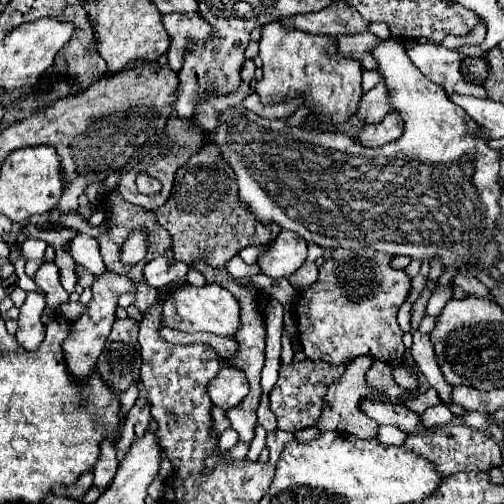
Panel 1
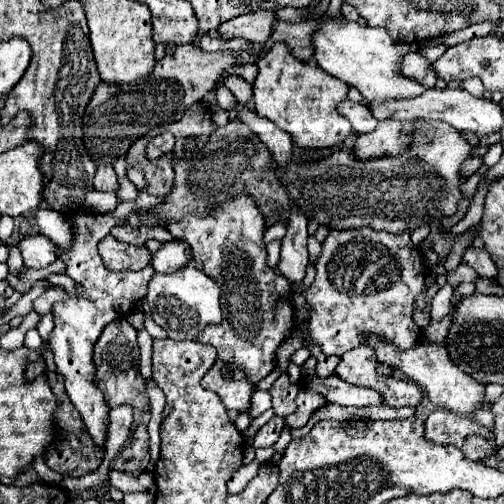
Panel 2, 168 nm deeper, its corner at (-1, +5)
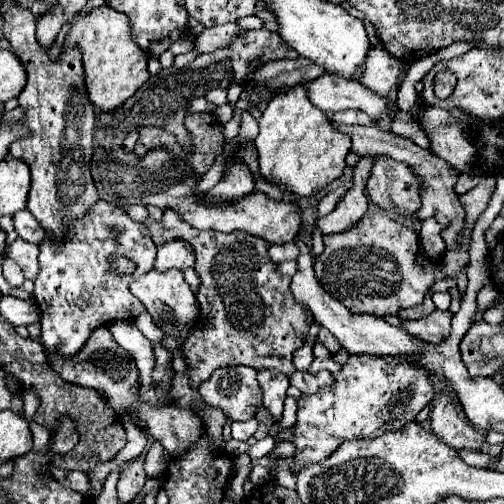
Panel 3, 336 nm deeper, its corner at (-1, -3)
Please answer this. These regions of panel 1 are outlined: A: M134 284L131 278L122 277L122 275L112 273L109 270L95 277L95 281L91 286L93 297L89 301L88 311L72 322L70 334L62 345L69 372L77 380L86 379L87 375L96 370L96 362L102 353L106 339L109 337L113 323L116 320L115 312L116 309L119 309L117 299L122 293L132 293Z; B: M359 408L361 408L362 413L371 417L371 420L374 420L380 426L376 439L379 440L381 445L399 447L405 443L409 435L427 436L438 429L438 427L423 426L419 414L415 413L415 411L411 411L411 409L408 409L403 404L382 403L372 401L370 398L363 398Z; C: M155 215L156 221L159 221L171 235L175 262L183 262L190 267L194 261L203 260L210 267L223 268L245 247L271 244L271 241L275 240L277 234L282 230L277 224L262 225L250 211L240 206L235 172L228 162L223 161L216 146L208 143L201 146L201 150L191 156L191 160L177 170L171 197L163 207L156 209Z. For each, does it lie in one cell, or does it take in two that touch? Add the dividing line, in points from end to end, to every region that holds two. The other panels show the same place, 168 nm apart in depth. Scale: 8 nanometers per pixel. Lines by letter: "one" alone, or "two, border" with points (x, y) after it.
A: one
B: two, border (380, 426), (396, 426), (408, 435)
C: one

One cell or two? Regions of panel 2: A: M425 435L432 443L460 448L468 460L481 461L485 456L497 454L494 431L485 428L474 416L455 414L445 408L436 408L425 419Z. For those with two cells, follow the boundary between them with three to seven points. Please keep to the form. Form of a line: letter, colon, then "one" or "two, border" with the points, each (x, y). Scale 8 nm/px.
A: one

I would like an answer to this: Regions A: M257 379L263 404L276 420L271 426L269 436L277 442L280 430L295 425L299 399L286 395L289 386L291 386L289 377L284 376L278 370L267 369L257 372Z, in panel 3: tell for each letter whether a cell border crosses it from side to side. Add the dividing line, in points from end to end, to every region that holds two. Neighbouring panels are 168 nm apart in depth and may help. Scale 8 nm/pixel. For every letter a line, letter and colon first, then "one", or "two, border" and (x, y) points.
A: two, border (287, 396), (283, 400), (281, 419), (275, 423)

